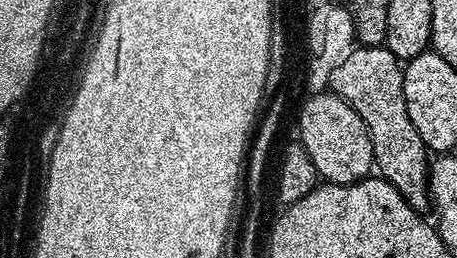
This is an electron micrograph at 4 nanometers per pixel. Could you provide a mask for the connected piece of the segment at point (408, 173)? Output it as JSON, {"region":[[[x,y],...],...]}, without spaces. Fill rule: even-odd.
{"region":[[[362,45],[356,46],[353,53],[349,53],[346,61],[341,61],[341,65],[337,65],[337,69],[333,69],[333,73],[327,78],[326,86],[329,88],[330,94],[339,95],[344,101],[355,110],[357,117],[361,117],[361,121],[365,121],[367,132],[371,138],[373,145],[373,157],[375,158],[375,167],[378,174],[382,178],[389,181],[389,185],[393,185],[393,189],[397,189],[397,193],[401,193],[401,197],[405,197],[405,201],[411,208],[420,213],[427,213],[432,210],[431,194],[428,191],[428,172],[429,172],[429,152],[427,146],[421,141],[421,133],[417,133],[417,128],[413,126],[413,121],[409,121],[409,109],[405,109],[405,89],[403,88],[403,67],[400,59],[394,55],[386,45],[377,47],[364,47]]]}

